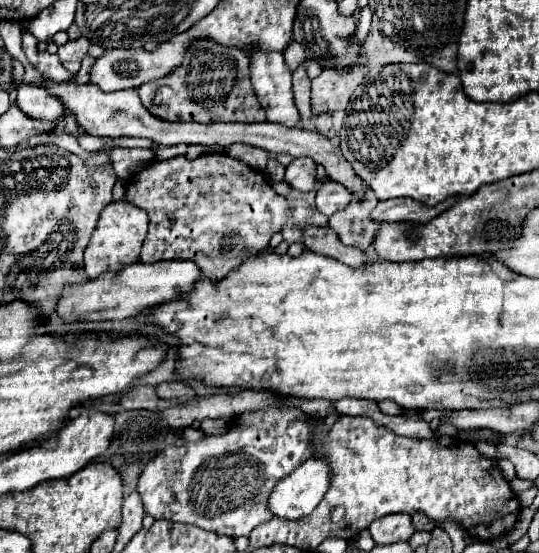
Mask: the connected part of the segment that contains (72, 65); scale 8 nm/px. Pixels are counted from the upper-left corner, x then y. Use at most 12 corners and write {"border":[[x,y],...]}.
{"border":[[87,38],[59,46],[63,68],[79,72],[89,44]]}

